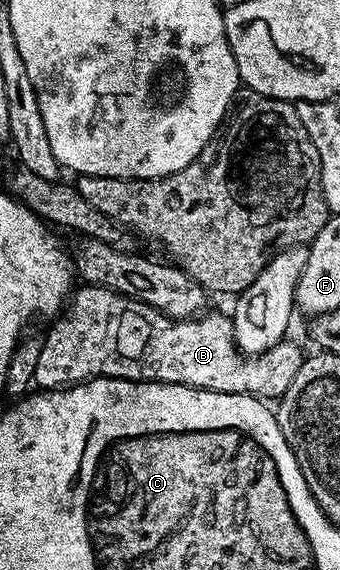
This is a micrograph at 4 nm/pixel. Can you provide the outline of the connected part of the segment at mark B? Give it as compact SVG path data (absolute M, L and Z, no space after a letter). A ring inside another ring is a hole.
M83 284L80 287L70 295L61 316L48 325L52 326L43 338L34 380L34 385L43 390L66 388L76 382L87 382L90 378L128 378L134 382L168 382L196 386L199 390L254 394L264 400L278 400L289 384L293 384L293 376L297 376L305 357L304 351L299 351L291 340L278 342L264 354L244 356L235 344L235 324L228 315L226 318L223 314L207 312L202 316L176 320L149 304L127 298L104 286Z

